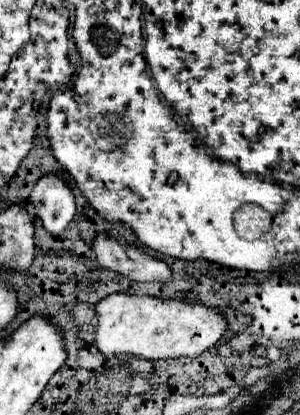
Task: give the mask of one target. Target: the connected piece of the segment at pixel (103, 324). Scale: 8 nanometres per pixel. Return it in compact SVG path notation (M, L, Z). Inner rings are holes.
M138 292L110 294L100 304L96 304L96 312L96 346L106 356L134 354L148 360L180 356L194 358L212 348L228 330L226 318L218 308L210 308L198 302L190 304L182 300L164 300Z

